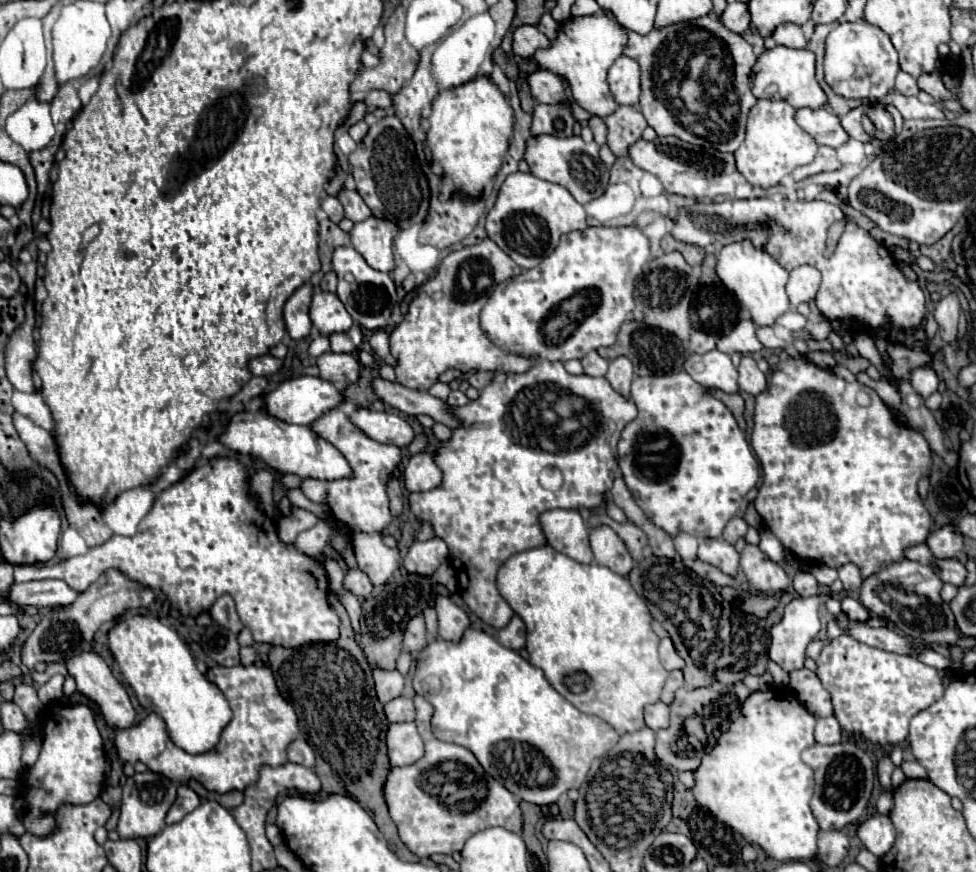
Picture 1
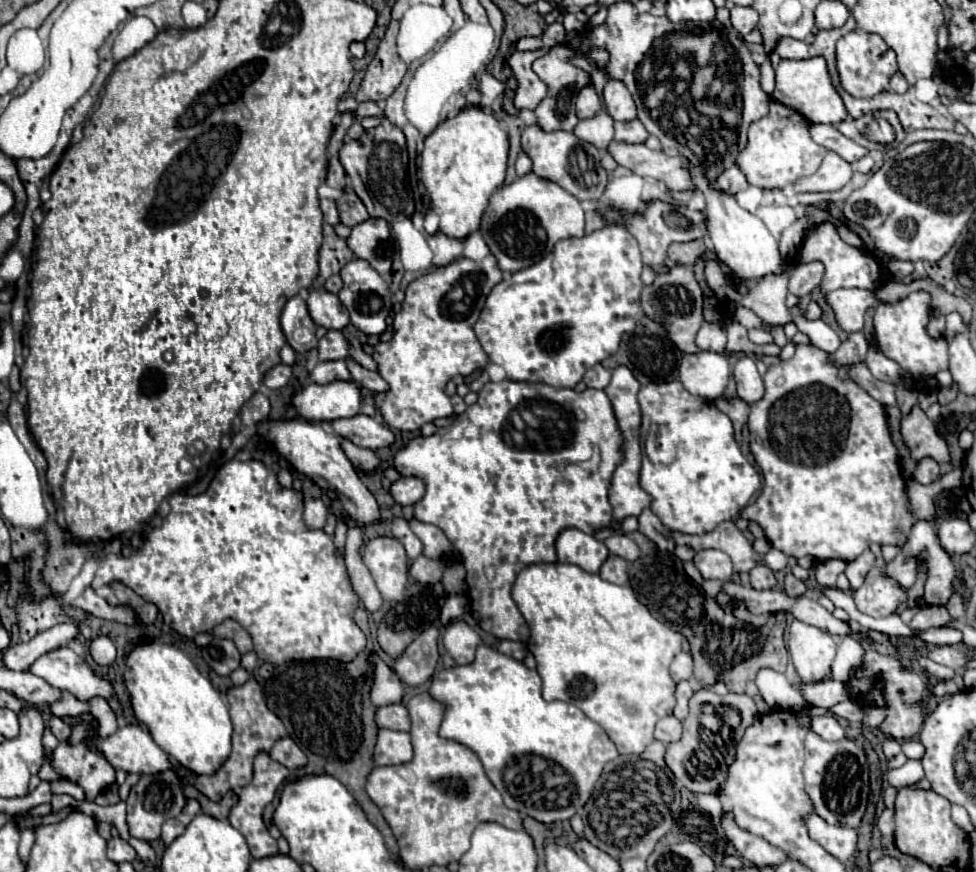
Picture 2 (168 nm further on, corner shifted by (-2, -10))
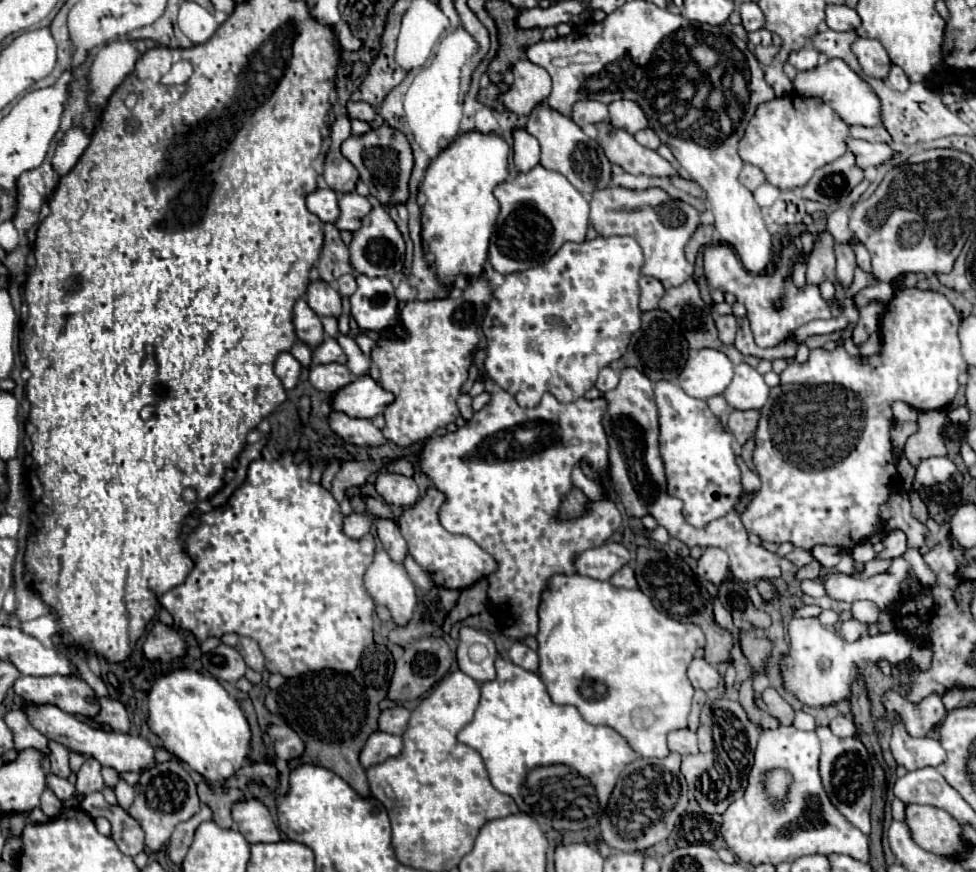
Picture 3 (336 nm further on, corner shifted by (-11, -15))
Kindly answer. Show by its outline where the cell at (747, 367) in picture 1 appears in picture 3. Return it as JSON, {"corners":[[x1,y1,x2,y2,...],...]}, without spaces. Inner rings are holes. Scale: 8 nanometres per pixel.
{"corners":[[739,363,735,365,735,377,727,391,723,391,723,397,733,409,761,409,767,403,769,387,757,369,749,367,747,363]]}

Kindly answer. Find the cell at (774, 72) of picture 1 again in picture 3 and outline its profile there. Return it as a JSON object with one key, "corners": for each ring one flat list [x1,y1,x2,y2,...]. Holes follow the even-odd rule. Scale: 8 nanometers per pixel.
{"corners":[[829,59,825,65,819,65,811,71,797,73,793,87,803,97,819,97,827,103,847,125,863,125,863,127,879,127,881,125,881,103,871,85,861,79,843,59]]}

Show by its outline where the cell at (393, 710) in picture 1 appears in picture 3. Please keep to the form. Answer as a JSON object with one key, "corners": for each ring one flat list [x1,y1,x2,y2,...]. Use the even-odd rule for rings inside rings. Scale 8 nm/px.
{"corners":[[401,705,385,709,379,715,379,731,385,731,385,733,403,735,407,729,407,723,409,723,409,711]]}

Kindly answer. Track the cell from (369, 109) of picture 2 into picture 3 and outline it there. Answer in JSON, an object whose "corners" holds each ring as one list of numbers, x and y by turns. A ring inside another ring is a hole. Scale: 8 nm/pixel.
{"corners":[[347,101,347,113,353,119,361,119,361,121,373,121,375,119,375,109,369,103,355,103,355,101]]}

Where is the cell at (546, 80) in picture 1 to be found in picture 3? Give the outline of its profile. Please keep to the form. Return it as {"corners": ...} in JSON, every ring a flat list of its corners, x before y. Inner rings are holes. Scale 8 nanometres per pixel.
{"corners":[[521,59,511,67,513,85,499,101,517,115,529,115,537,103,543,103,551,93,551,77,547,71,529,59]]}

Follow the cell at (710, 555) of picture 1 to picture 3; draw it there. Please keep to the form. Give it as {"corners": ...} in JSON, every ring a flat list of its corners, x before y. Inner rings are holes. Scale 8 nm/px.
{"corners":[[707,547,697,561,697,575,705,577,707,581,719,585,727,579,729,573,729,557,719,547]]}

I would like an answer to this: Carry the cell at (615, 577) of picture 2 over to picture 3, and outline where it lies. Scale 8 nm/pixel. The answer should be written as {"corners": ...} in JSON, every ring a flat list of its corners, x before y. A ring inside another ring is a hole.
{"corners":[[629,565,621,567,621,569,611,577,611,583,613,583,615,587,623,587,623,589,635,589,635,587,637,587,633,569,631,569]]}

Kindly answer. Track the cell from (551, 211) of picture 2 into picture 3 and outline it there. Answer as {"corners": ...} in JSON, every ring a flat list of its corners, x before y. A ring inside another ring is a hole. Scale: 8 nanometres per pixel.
{"corners":[[535,165,531,171,517,173,513,179,499,183,493,193,501,203,501,213,489,245,489,263,495,271,507,275,537,267,547,263,563,243,585,241,589,203,561,173]]}

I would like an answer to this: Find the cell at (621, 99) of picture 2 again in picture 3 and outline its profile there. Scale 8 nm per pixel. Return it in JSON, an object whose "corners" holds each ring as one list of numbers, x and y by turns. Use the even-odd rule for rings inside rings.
{"corners":[[621,99,621,101,611,103,609,105,609,115,611,115,611,125,613,127,625,129,631,135,635,135,637,131,641,131,649,125,645,113,641,111,641,107,635,101]]}

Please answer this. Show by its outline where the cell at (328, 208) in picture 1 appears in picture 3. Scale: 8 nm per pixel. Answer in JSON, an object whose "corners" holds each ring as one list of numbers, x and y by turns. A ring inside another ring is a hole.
{"corners":[[315,189,307,195,307,207,311,213,315,213,323,223,335,223,339,217,337,207,337,195,333,189]]}

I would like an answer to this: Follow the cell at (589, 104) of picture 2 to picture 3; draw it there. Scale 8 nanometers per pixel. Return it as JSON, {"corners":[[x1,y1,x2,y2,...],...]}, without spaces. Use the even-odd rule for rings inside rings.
{"corners":[[579,101,579,103,575,103,575,107,571,111,571,119,579,127,589,125,589,123,601,123,607,117,609,117,607,105,603,105,599,101]]}

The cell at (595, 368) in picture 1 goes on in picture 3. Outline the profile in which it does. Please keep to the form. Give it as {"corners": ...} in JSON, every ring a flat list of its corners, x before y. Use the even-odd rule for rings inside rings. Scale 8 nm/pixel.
{"corners":[[603,367,603,371,599,373,599,379,597,379,597,385,595,385,595,387,597,387,601,393,605,393,605,391,609,391,609,389,615,389,617,383,619,383,617,371,613,371,611,367]]}

